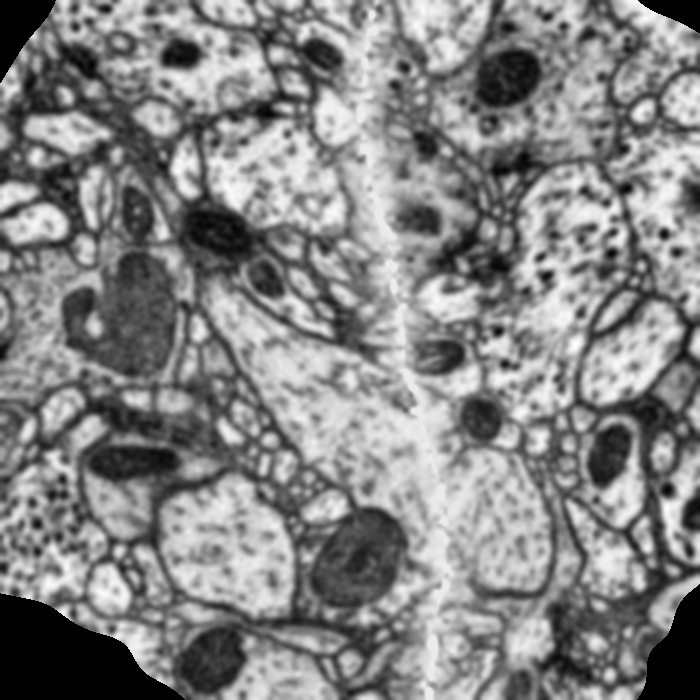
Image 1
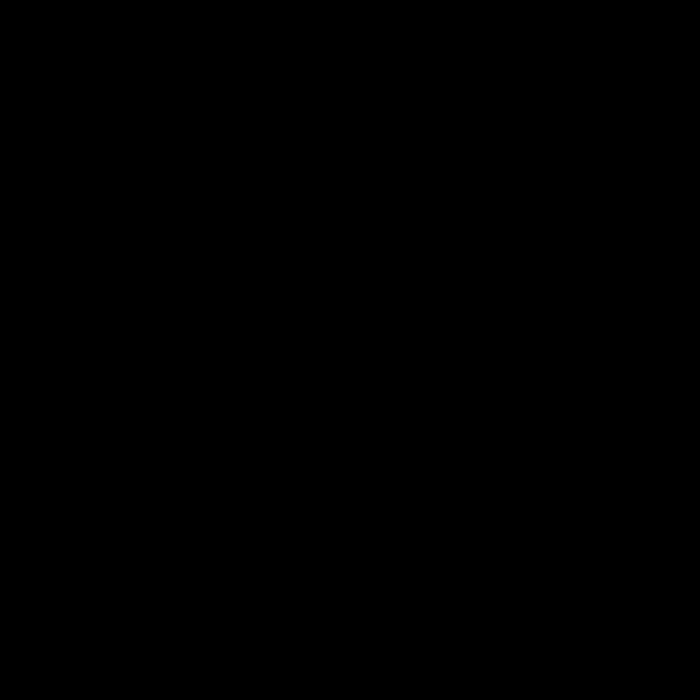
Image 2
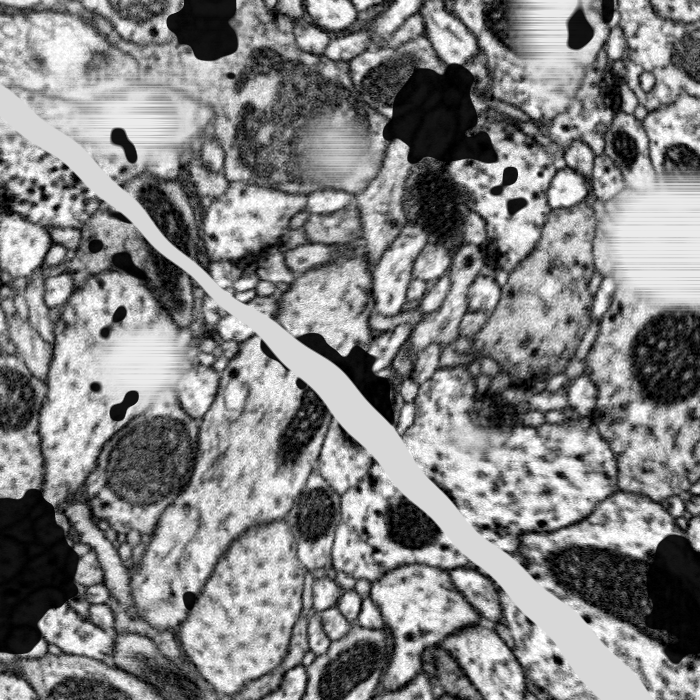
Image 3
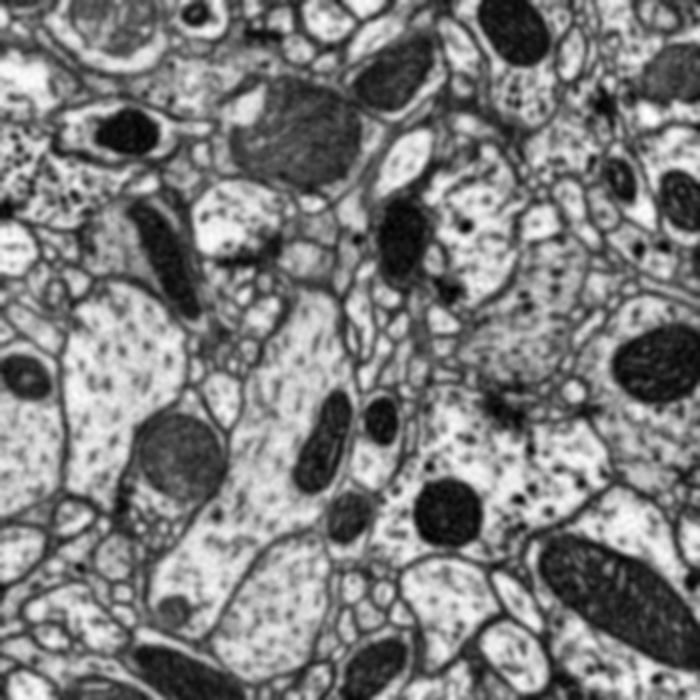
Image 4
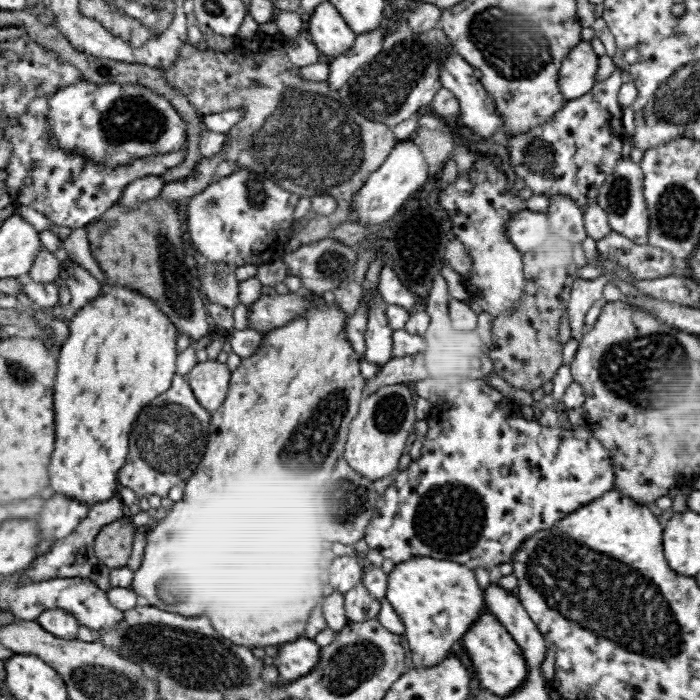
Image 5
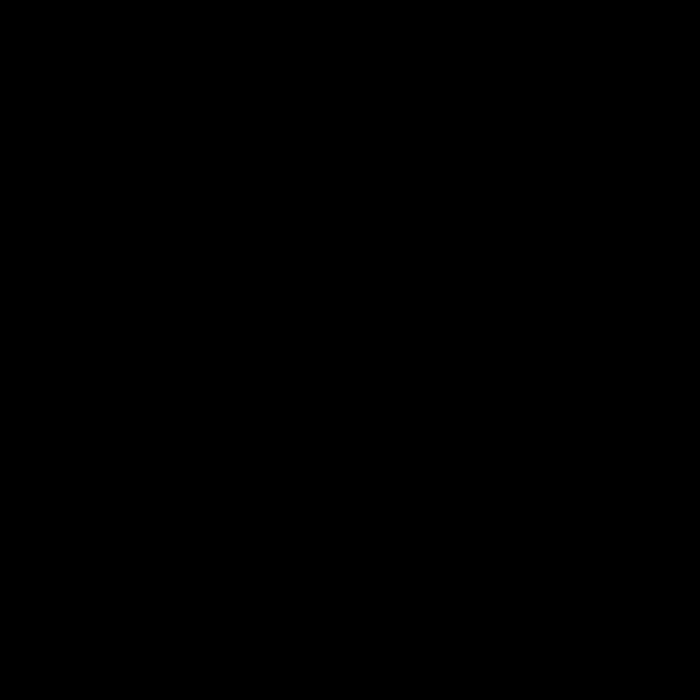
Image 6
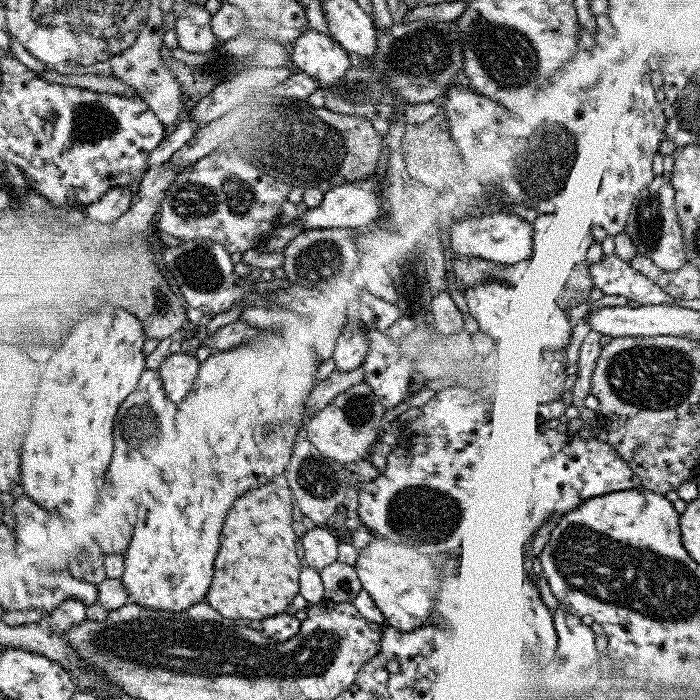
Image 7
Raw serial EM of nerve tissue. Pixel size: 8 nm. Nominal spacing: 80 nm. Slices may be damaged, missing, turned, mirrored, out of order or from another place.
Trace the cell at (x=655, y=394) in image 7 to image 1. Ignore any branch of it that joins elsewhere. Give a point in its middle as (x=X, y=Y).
(x=538, y=86)

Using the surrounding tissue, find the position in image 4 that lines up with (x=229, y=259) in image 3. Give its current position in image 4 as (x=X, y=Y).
(x=222, y=253)

